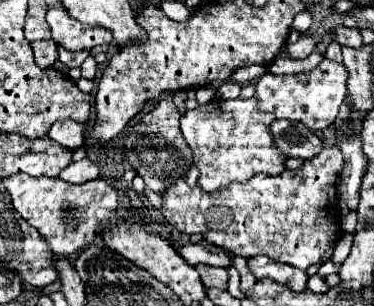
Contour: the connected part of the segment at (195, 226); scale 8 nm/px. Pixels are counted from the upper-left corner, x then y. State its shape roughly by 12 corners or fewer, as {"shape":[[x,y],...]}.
{"shape":[[334,128],[298,170],[214,196],[180,178],[178,232],[300,270],[342,238]]}

